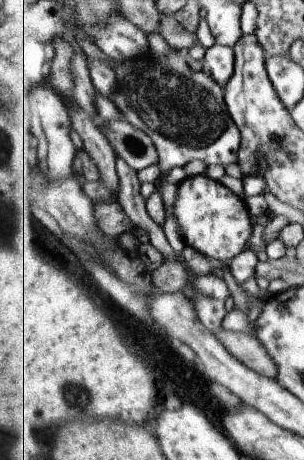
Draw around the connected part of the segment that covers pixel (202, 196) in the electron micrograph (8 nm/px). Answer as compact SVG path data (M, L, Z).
M205 173L186 177L177 185L173 214L182 230L185 245L205 255L208 259L230 261L247 251L247 241L253 235L253 221L244 197L235 195L219 180Z

